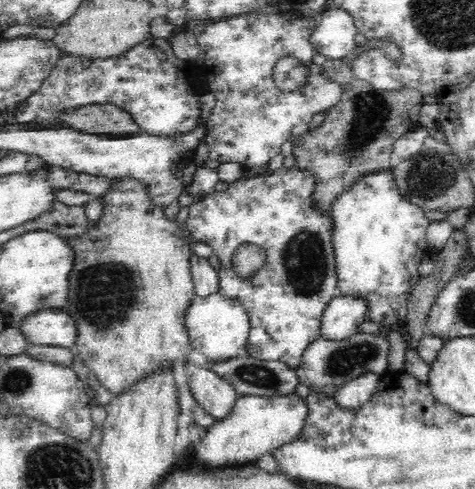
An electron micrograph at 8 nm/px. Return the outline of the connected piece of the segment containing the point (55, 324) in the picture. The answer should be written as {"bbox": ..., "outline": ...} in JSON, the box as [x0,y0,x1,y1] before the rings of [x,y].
{"bbox":[20,308,78,348],"outline":[[[65,308],[36,312],[20,322],[20,329],[34,344],[74,348],[78,338],[78,320]]]}

